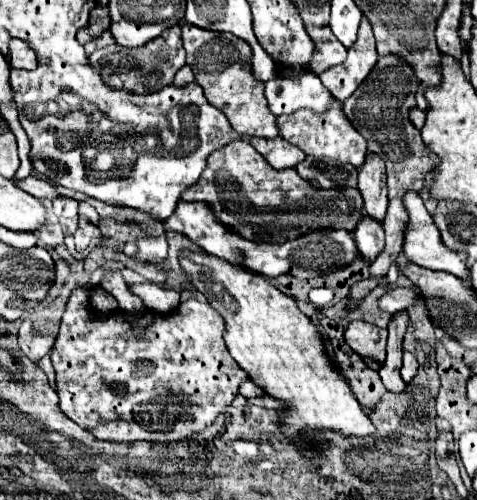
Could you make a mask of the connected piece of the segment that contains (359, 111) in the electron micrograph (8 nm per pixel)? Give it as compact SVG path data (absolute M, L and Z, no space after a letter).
M382 56L372 68L370 76L358 86L358 90L344 102L346 116L352 120L354 128L368 140L368 152L376 154L386 164L388 176L388 214L384 218L386 230L386 248L370 266L370 278L352 286L348 300L362 300L388 272L392 260L402 252L402 236L406 230L406 208L402 208L402 196L406 192L422 192L426 188L426 176L430 168L436 168L438 156L430 156L430 150L420 138L420 130L410 124L410 108L416 108L416 90L418 78L414 78L414 68L398 56Z

